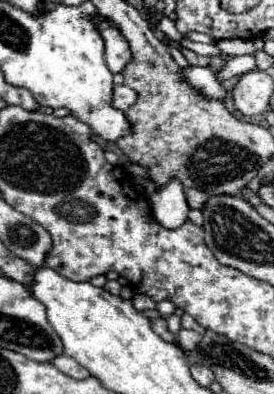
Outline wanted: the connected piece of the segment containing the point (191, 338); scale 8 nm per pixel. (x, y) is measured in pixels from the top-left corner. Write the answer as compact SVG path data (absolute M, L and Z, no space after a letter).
M179 330L177 334L177 340L179 340L179 346L187 352L193 352L197 348L197 344L201 342L201 334L193 332L193 330Z

